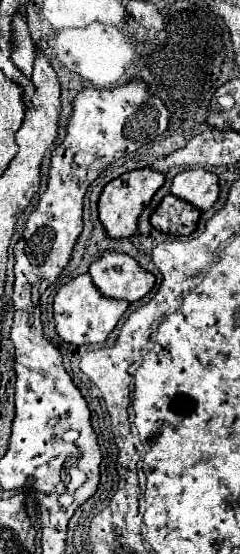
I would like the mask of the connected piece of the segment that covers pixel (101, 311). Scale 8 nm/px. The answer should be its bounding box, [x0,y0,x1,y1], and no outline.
[53,275,129,345]

